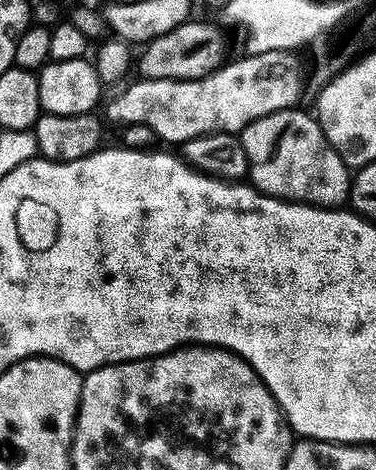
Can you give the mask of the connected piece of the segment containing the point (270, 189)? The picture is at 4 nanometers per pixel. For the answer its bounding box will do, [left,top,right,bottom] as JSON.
[239,109,350,209]

